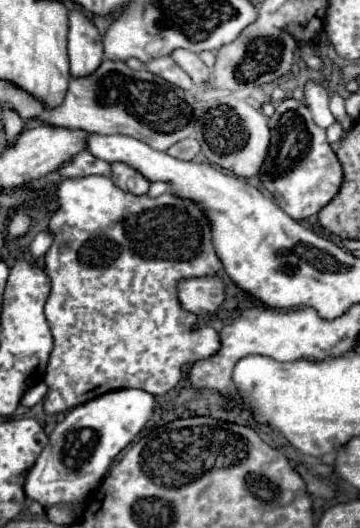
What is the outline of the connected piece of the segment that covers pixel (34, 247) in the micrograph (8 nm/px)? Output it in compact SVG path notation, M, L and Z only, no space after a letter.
M40 231L40 233L34 237L34 241L30 243L28 251L30 251L30 255L32 255L34 259L38 259L38 257L42 257L42 255L48 251L50 245L52 245L52 235L50 235L50 231Z

